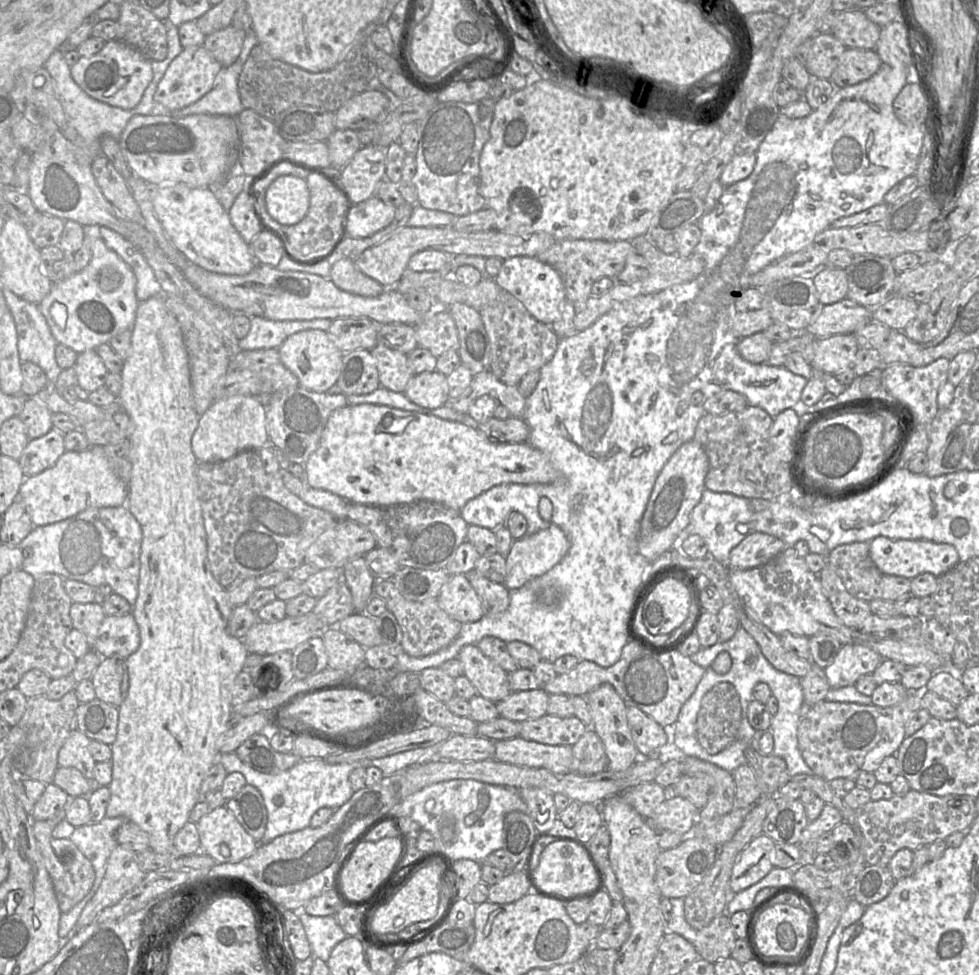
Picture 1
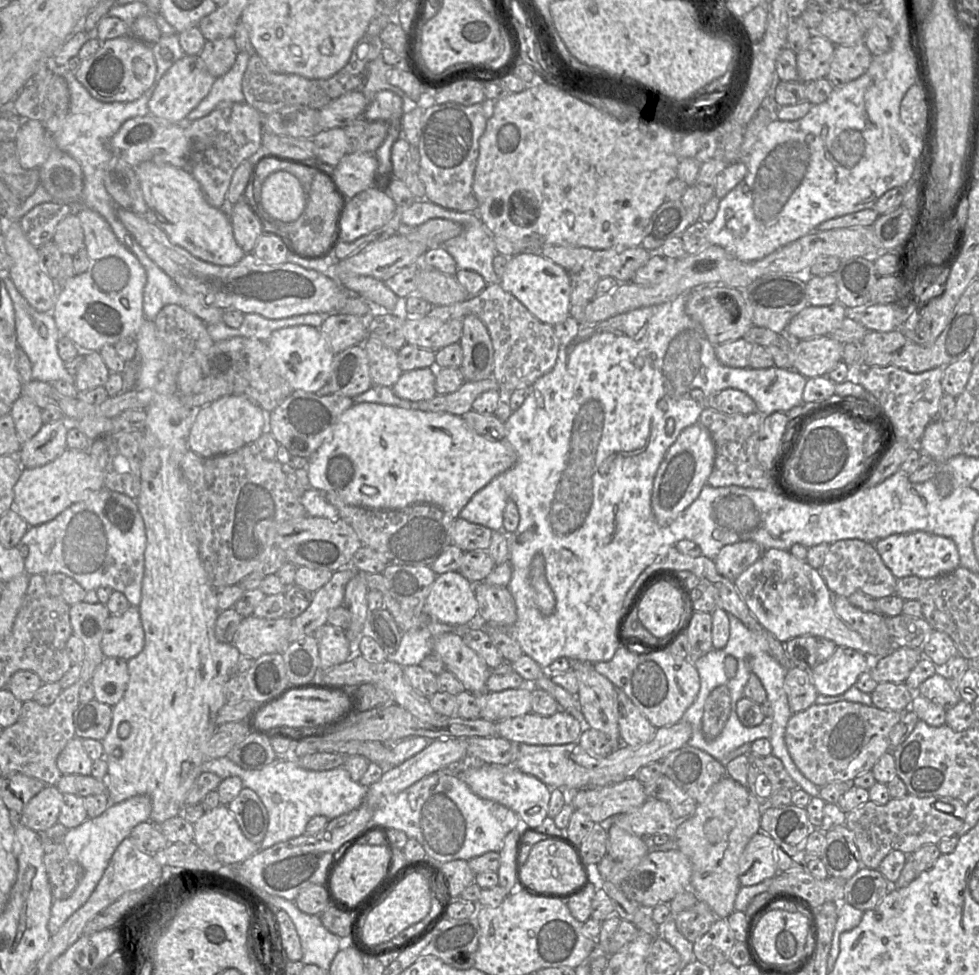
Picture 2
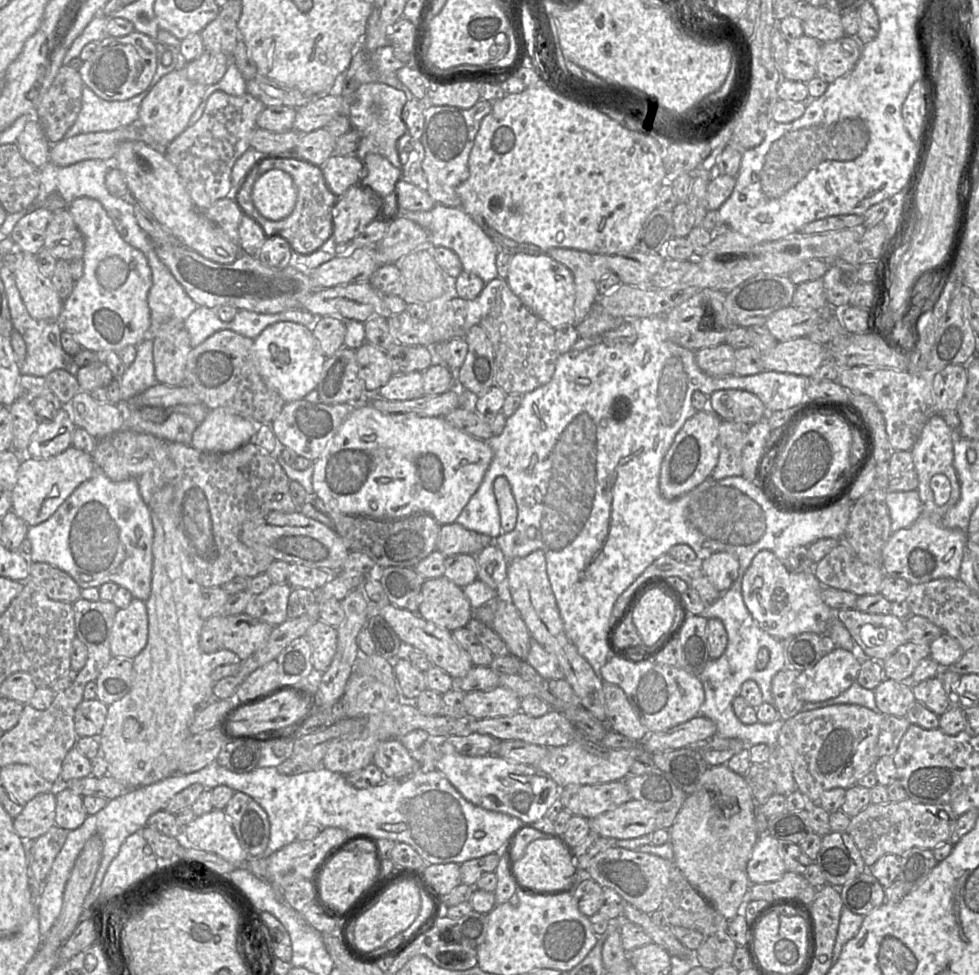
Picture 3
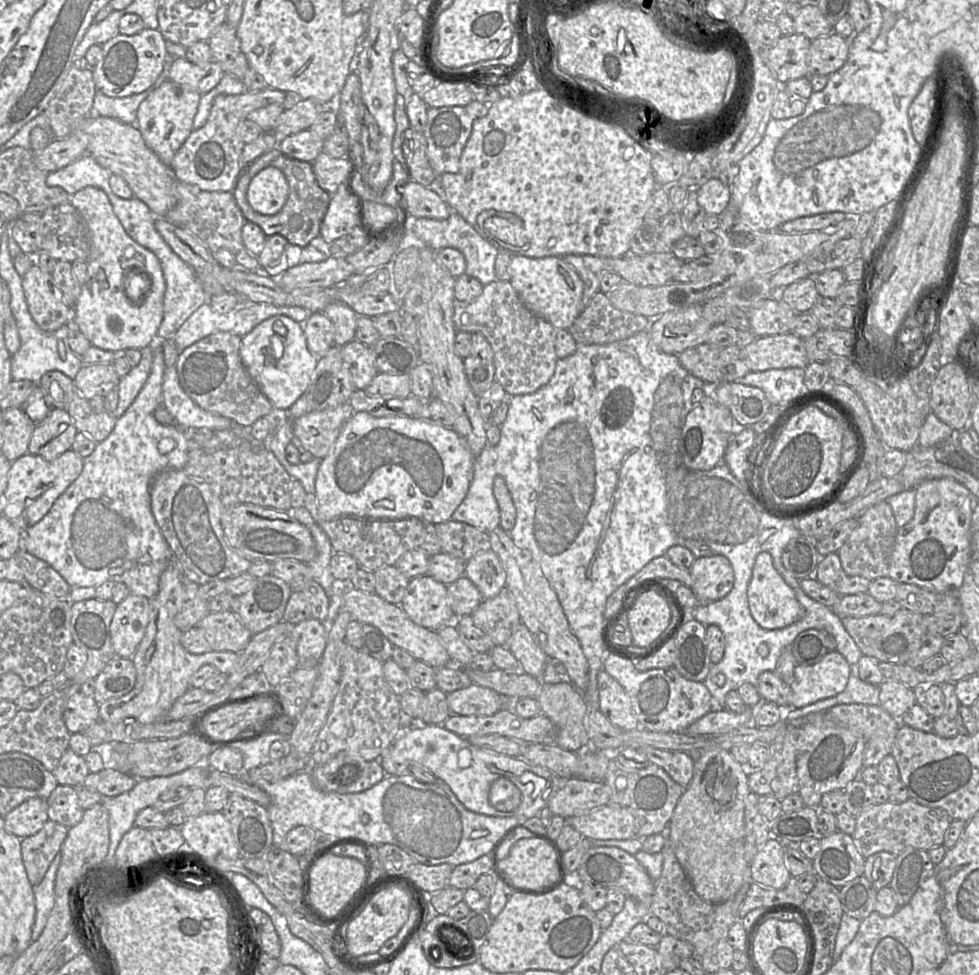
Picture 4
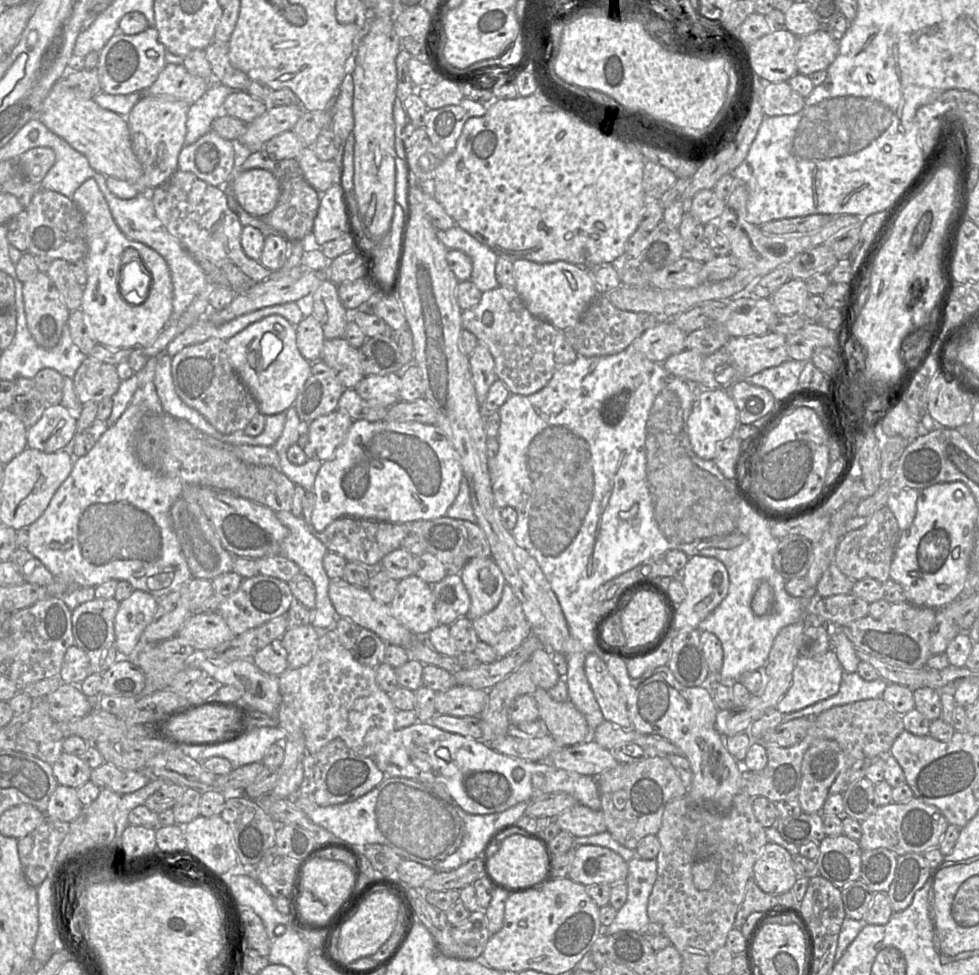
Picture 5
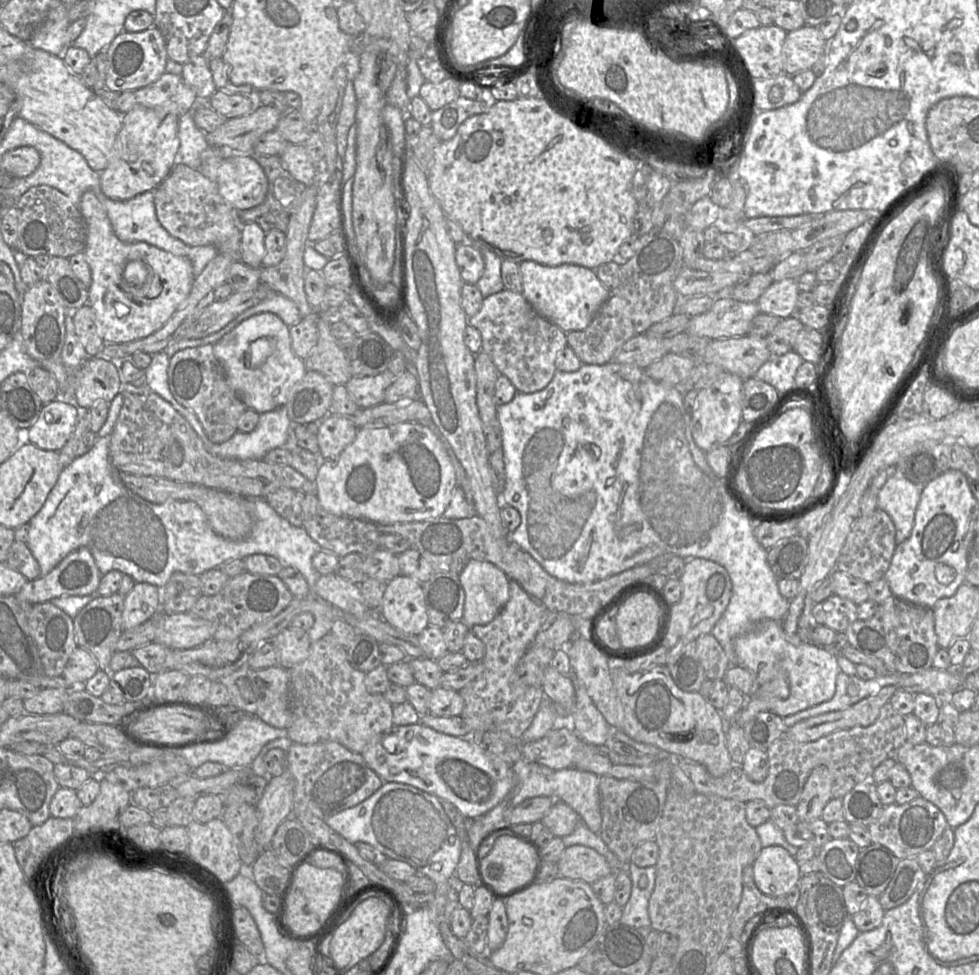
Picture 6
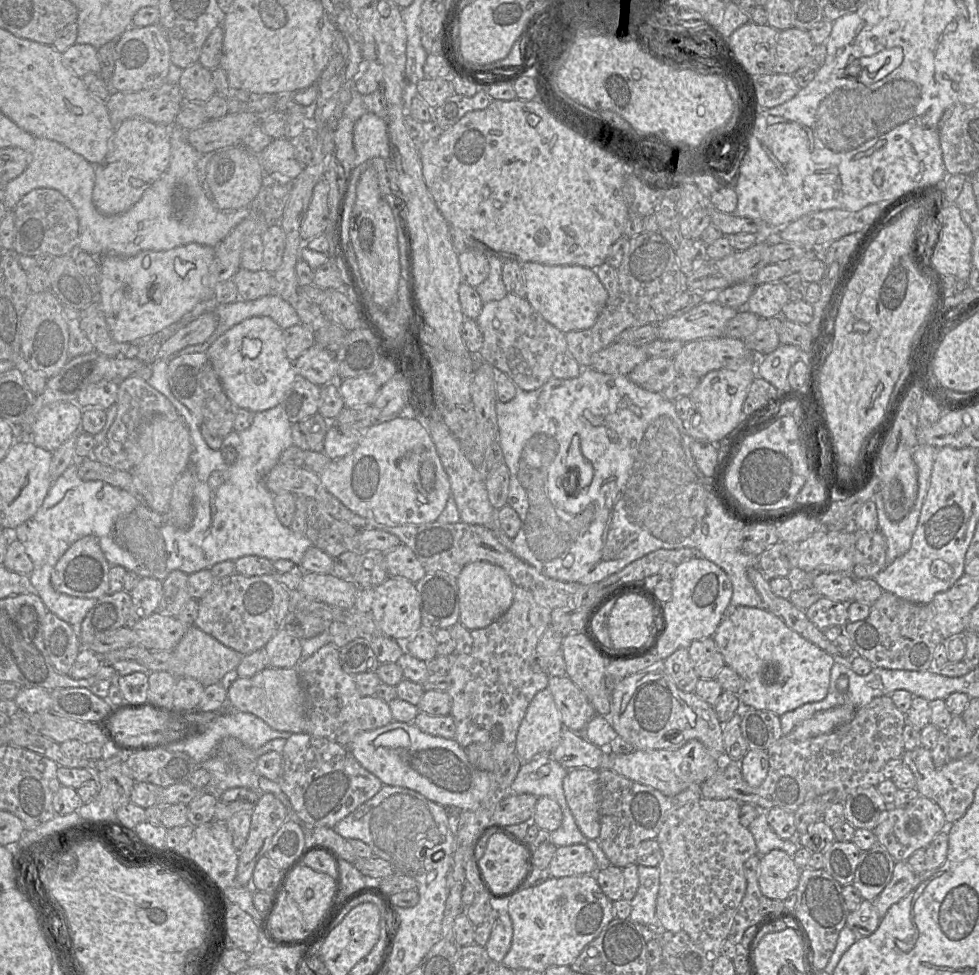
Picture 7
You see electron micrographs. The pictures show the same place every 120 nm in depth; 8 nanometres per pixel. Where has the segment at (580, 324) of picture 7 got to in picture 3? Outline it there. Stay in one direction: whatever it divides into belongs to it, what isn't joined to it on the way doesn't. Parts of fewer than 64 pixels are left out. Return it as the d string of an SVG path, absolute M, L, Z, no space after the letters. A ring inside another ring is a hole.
M515 254L510 260L505 280L522 303L552 328L556 329L568 324L577 325L574 322L575 285L573 275L565 265L548 254Z

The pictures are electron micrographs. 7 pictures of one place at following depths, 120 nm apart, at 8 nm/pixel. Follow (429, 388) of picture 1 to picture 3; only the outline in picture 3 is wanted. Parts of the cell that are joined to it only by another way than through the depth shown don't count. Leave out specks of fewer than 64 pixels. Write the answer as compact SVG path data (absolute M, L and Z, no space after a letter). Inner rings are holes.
M423 372L393 375L377 395L387 400L412 400L424 395Z

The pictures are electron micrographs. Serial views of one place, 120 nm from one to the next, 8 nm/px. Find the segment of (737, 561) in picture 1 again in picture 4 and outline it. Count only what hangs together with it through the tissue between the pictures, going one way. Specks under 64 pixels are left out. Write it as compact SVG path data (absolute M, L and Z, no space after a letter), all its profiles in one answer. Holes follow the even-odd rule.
M723 555L695 558L689 568L693 582L692 591L699 604L706 604L726 596L734 584L734 572L729 560Z

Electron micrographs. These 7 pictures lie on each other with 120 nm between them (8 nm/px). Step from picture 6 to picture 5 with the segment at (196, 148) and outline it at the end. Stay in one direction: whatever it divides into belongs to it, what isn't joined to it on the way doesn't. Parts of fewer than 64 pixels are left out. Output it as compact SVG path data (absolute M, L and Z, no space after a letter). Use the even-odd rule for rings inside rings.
M212 82L204 95L190 105L185 145L193 144L212 130L213 121L225 113L224 103L233 91L221 83Z

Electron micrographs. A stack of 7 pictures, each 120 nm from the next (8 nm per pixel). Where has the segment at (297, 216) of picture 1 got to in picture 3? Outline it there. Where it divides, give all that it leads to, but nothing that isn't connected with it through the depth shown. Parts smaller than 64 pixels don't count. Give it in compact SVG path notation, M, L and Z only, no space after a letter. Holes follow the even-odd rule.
M273 169L256 177L250 197L263 217L279 221L292 213L297 192L293 179L287 172Z

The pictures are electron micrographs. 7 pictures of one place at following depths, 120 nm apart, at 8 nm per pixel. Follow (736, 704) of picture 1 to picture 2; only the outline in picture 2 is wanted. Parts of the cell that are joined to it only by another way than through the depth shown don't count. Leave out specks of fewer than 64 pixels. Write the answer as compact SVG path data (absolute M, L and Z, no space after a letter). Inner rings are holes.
M718 686L707 697L702 716L706 740L714 740L723 730L731 712L731 696L726 686Z

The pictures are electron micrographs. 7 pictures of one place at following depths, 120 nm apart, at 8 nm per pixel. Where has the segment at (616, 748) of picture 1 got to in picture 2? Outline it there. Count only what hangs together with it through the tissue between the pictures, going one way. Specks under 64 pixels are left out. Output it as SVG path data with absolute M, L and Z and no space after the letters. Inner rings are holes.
M573 662L572 670L578 679L577 703L583 715L585 728L592 728L607 735L611 740L620 742L618 726L617 694L614 685L599 674L591 663Z

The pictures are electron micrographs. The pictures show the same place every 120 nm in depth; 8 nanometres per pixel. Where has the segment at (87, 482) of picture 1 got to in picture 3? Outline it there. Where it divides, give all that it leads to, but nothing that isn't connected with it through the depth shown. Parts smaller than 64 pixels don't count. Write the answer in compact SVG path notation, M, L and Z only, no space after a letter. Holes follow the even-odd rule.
M72 446L48 459L34 459L25 455L17 472L10 511L29 526L36 526L47 520L81 483L92 477L94 471L91 455Z

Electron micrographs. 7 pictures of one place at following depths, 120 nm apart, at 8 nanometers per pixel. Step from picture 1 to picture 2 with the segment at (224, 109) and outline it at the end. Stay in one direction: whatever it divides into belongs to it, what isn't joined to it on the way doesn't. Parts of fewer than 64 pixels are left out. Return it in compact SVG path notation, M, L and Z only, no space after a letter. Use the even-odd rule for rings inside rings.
M239 51L232 68L216 78L208 95L184 119L192 123L210 114L221 102L243 103L242 78L248 65L250 54Z

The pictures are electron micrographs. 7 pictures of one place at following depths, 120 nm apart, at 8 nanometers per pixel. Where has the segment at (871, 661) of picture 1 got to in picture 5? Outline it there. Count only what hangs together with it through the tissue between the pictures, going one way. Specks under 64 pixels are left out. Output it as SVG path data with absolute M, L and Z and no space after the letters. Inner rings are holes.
M835 651L815 657L797 658L792 684L776 708L782 714L796 712L834 696L840 688L844 670Z

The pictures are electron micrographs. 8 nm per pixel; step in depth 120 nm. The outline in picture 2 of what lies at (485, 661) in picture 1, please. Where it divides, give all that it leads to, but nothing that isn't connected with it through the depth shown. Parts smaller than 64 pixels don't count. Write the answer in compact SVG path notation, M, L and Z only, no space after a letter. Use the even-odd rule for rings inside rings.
M439 635L434 641L433 653L440 657L445 669L462 683L465 691L475 695L486 691L486 681L491 669L464 643L460 635Z

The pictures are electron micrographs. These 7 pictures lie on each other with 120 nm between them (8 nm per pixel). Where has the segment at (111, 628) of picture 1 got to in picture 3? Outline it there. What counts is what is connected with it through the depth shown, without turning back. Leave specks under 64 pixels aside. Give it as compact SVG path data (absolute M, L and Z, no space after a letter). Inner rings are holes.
M133 598L123 609L118 609L110 632L112 657L133 660L148 641L148 614L146 603Z

